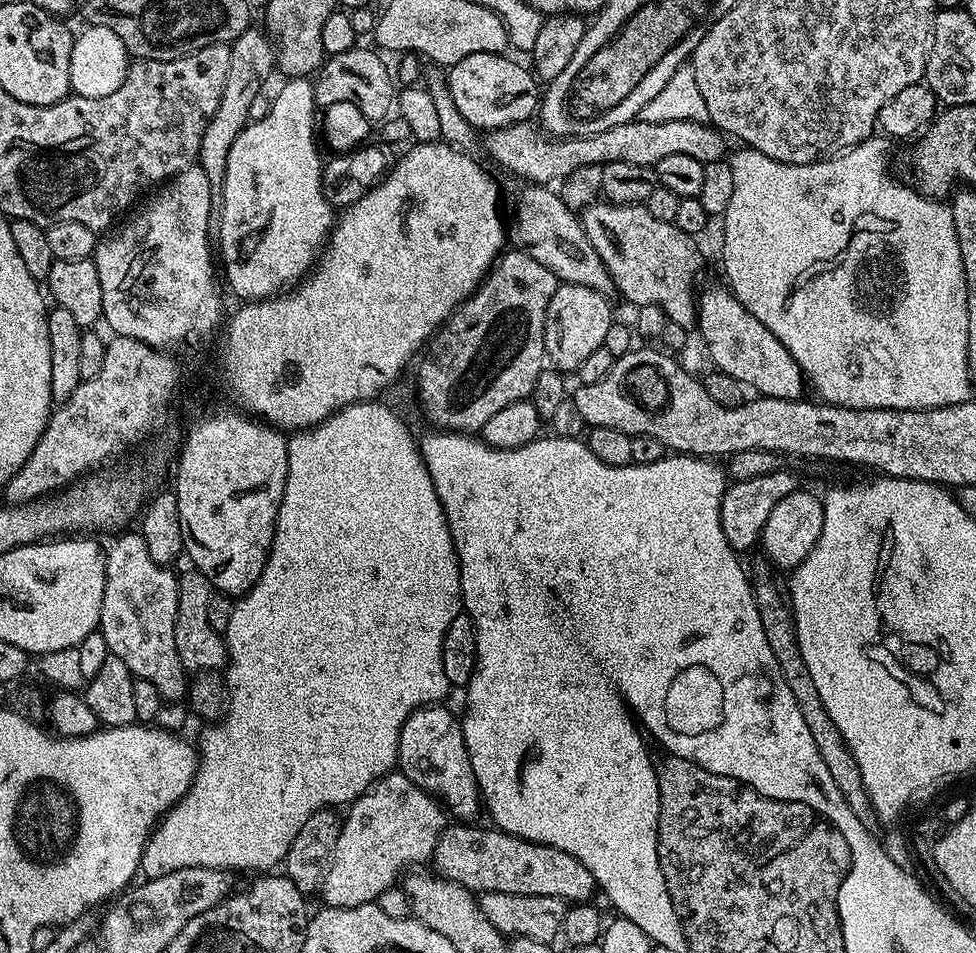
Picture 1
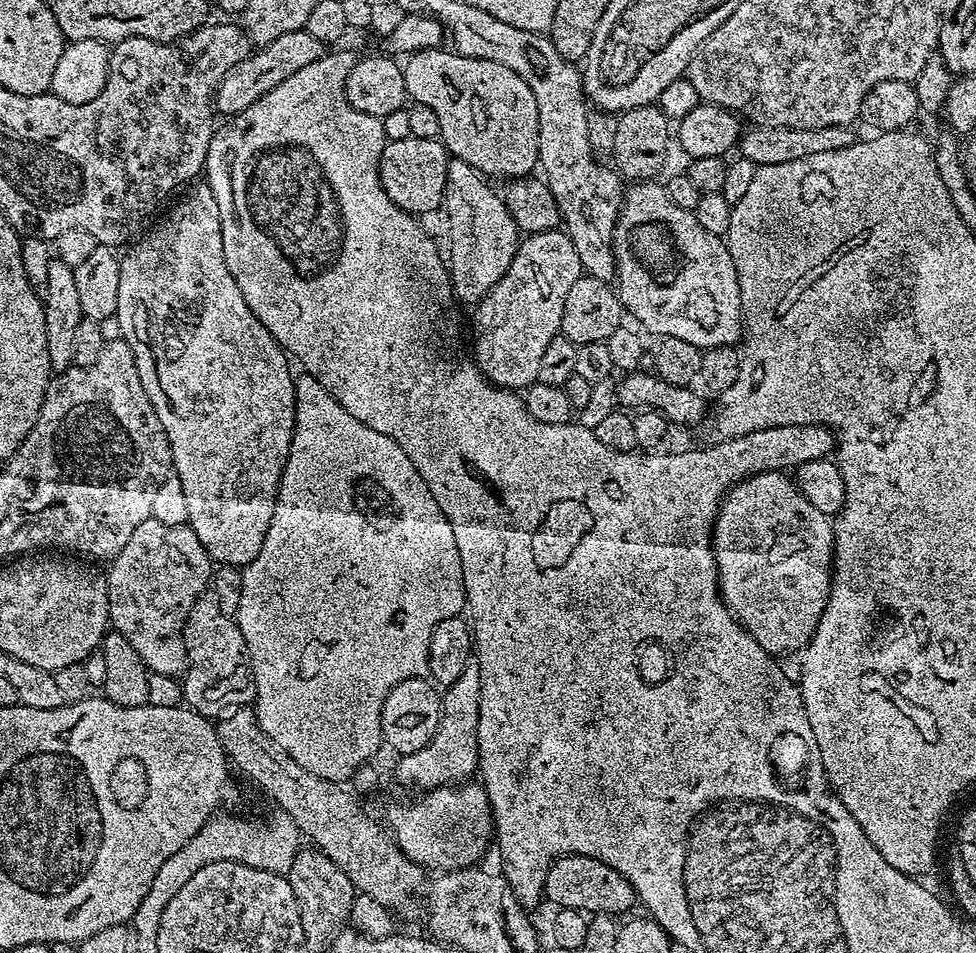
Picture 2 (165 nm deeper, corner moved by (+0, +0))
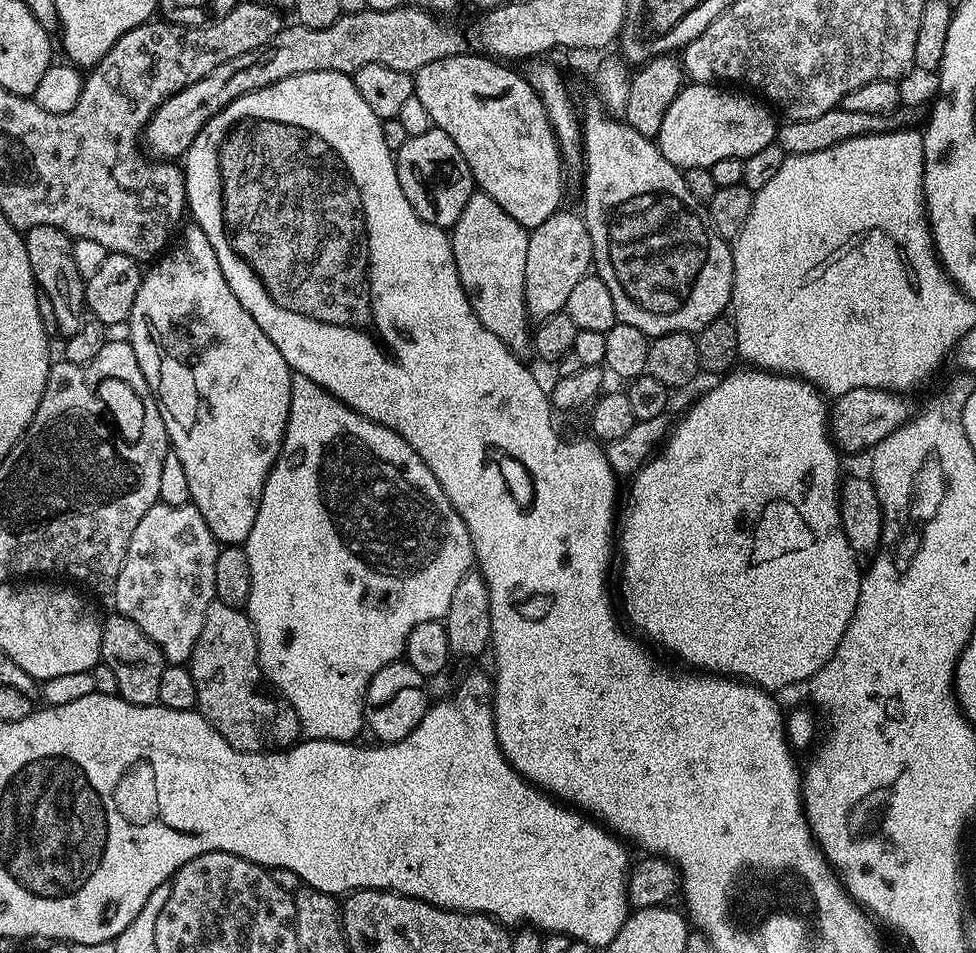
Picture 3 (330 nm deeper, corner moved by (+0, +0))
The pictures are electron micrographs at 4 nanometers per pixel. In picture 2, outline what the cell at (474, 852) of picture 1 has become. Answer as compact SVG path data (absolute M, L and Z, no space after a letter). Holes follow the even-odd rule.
M589 856L557 857L544 876L542 896L556 908L569 908L585 914L628 912L632 904L637 903L635 890L622 874L618 874L618 870L614 870L614 866L606 866L606 862Z

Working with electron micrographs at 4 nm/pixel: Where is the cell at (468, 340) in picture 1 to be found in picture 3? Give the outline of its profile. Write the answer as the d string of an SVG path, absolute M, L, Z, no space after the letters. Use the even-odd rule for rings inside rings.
M561 210L550 214L542 226L531 229L527 247L525 298L528 314L539 322L564 311L577 282L589 275L593 267L592 243L586 222L579 211Z

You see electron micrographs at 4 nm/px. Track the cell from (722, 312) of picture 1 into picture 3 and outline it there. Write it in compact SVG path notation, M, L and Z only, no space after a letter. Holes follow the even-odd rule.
M591 98L582 104L582 139L584 142L584 208L582 215L586 222L586 230L590 234L592 243L592 259L594 261L595 275L606 282L606 290L610 290L610 298L614 298L614 310L619 323L626 326L634 326L637 330L642 330L650 338L670 334L671 332L689 332L698 334L710 322L721 319L729 311L732 303L732 279L734 278L734 266L732 265L732 249L729 241L723 240L714 230L712 219L708 217L708 209L694 194L690 194L690 189L686 187L684 174L668 161L660 153L660 145L655 139L638 134L629 124L625 124L623 119L613 118L608 109L600 103L599 99Z

